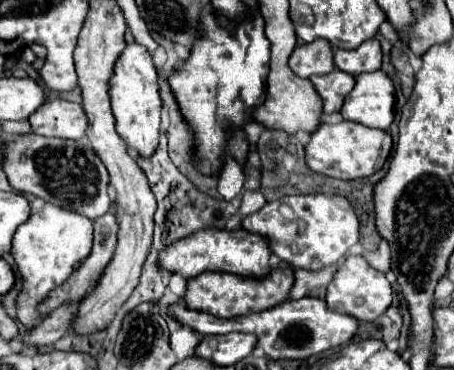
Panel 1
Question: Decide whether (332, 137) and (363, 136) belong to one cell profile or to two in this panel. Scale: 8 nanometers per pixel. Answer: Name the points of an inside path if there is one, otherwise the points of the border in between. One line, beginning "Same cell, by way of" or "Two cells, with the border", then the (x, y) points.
Same cell, by way of (361, 143)

